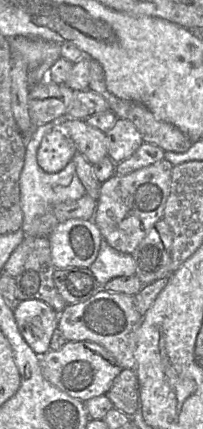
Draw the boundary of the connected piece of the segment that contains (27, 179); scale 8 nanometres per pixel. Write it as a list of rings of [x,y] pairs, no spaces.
[[[52,121],[42,124],[33,129],[29,136],[26,136],[26,153],[24,166],[21,171],[19,186],[20,186],[20,201],[23,213],[22,230],[25,237],[30,230],[30,225],[33,221],[45,214],[50,208],[56,204],[65,201],[76,201],[86,194],[86,190],[76,172],[76,164],[73,159],[65,166],[64,169],[57,173],[45,172],[37,162],[37,151],[43,137],[49,133],[59,121]]]

